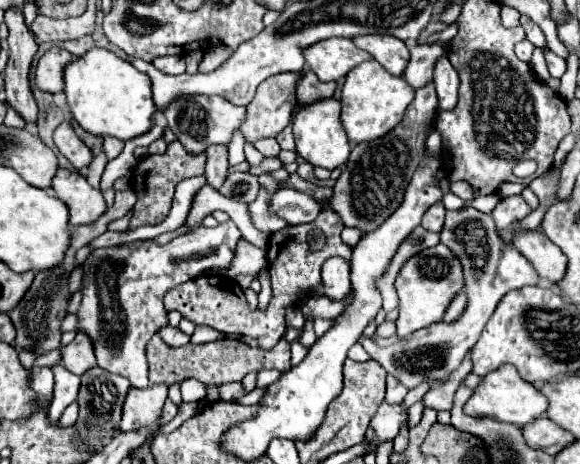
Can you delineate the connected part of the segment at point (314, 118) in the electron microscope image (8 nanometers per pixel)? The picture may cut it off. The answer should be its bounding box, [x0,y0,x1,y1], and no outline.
[292,99,350,169]

